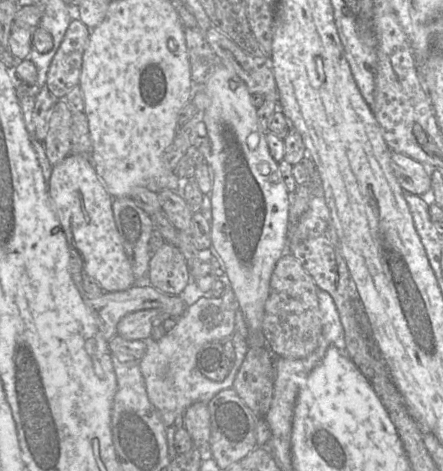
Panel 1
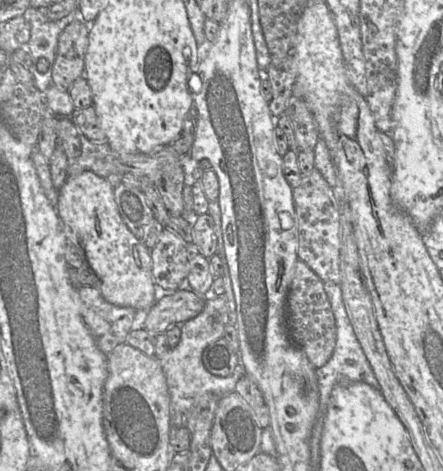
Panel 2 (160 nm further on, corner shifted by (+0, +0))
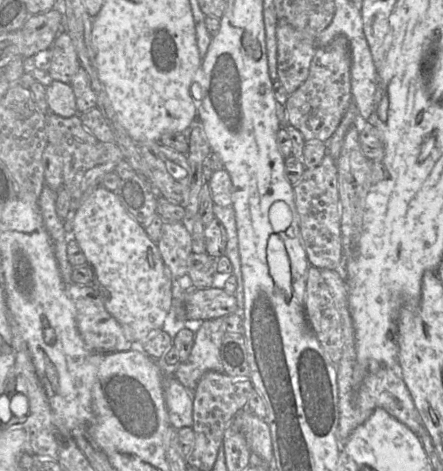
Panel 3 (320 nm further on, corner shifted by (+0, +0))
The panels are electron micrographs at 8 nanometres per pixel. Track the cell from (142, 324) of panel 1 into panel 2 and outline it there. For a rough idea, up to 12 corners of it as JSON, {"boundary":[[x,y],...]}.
{"boundary":[[186,290],[164,296],[146,311],[144,329],[162,333],[195,318],[205,305]]}

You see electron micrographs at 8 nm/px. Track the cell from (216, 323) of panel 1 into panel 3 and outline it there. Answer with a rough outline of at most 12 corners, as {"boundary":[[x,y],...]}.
{"boundary":[[224,317],[192,324],[194,343],[186,379],[195,389],[207,372],[222,372]]}

